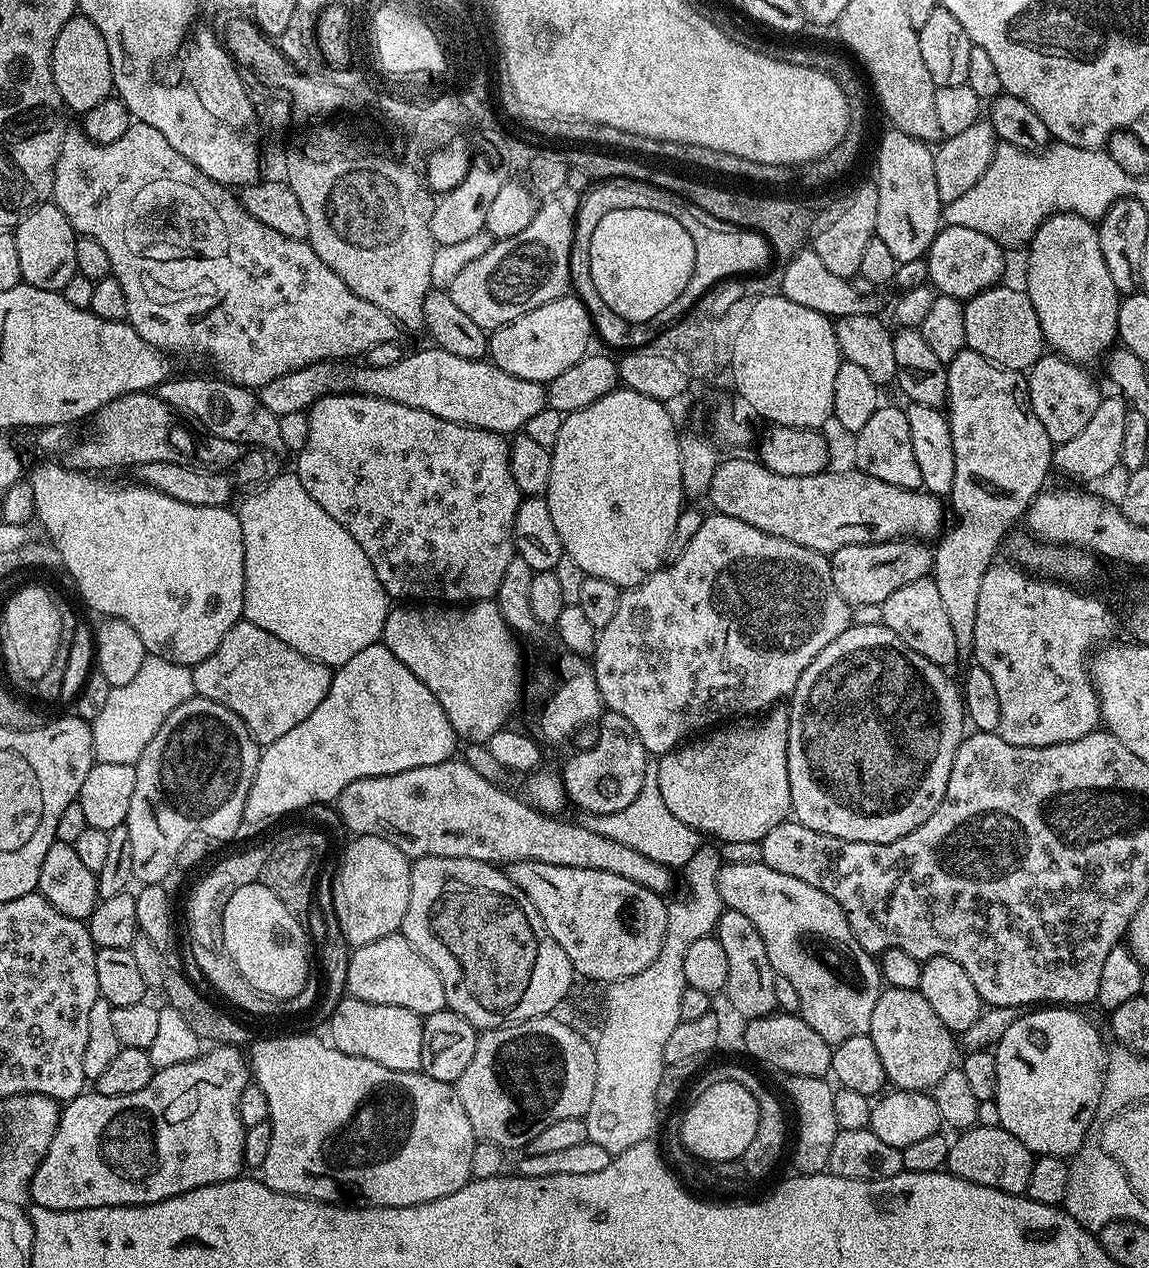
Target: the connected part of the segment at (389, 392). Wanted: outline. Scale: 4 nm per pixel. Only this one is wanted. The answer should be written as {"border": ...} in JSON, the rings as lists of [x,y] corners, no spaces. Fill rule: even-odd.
{"border":[[[428,346],[421,352],[409,351],[394,366],[382,366],[381,368],[369,368],[361,366],[355,368],[352,362],[317,362],[309,364],[307,368],[299,368],[293,372],[282,374],[274,378],[274,382],[266,382],[258,390],[262,406],[270,410],[270,414],[281,416],[282,414],[298,414],[311,409],[324,396],[341,396],[344,392],[354,392],[358,396],[373,396],[390,402],[398,402],[402,406],[410,406],[414,410],[426,410],[446,422],[465,424],[471,428],[481,428],[501,434],[516,434],[538,414],[538,410],[548,407],[548,393],[545,385],[538,382],[530,382],[526,378],[514,378],[506,374],[502,369],[487,359],[470,360],[458,358],[457,355],[448,354],[435,346]]]}

